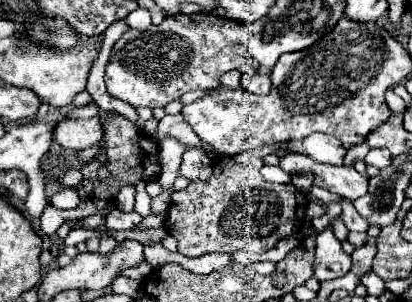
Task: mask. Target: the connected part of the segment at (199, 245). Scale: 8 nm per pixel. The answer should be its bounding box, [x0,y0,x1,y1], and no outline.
[166,143,308,257]

